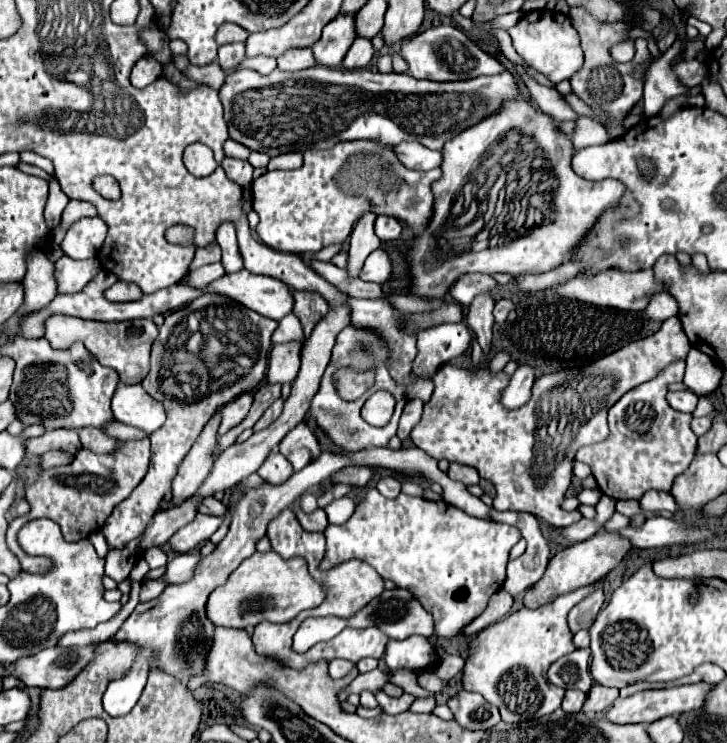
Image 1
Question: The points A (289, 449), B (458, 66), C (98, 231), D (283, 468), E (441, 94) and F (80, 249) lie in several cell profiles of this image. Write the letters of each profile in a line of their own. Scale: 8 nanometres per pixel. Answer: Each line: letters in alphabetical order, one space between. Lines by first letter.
A
B
C F
D
E

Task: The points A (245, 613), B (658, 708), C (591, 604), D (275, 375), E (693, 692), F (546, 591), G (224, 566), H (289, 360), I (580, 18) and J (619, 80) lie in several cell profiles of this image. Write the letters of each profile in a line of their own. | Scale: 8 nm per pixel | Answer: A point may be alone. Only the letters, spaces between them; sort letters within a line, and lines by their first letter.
A
B E
C
D H
F
G
I J

